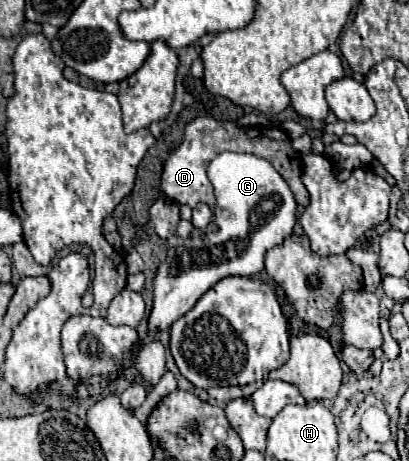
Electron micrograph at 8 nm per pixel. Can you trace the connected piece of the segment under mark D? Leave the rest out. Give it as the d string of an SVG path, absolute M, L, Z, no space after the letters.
M195 118L187 124L183 142L179 144L177 150L173 150L173 154L167 158L167 162L163 166L161 190L165 192L165 196L177 204L187 204L191 208L195 208L199 202L205 202L207 206L211 206L211 210L215 210L215 194L213 194L213 186L207 178L207 164L217 154L221 154L225 150L245 152L245 154L255 154L259 158L267 158L271 162L271 166L289 184L291 192L295 194L295 202L303 208L307 206L309 194L307 194L305 186L301 184L301 158L291 148L291 140L283 130L279 130L275 126L269 126L267 130L265 128L241 128L235 122L219 122L213 118Z

